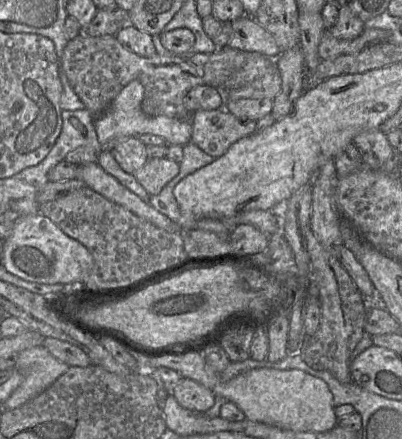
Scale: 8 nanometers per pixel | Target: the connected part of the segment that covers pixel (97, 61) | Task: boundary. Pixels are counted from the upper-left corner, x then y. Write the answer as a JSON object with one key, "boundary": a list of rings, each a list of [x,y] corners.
{"boundary":[[[81,33],[74,39],[68,40],[63,50],[62,68],[71,87],[94,118],[101,116],[108,109],[114,98],[129,82],[137,80],[144,87],[144,97],[141,106],[145,114],[152,117],[167,116],[190,121],[192,112],[188,111],[183,103],[184,97],[189,90],[196,86],[205,85],[219,89],[222,92],[227,92],[231,89],[247,85],[262,77],[273,66],[273,59],[265,56],[258,57],[258,59],[253,60],[257,62],[247,62],[239,70],[229,73],[228,65],[221,63],[194,65],[188,62],[188,58],[184,59],[176,55],[165,56],[158,53],[152,57],[142,57],[124,47],[114,35],[92,37]]]}

